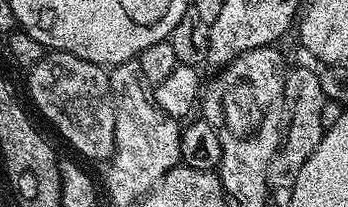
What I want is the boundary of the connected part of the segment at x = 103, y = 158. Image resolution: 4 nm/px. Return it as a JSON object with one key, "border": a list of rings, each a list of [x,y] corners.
{"border":[[[49,51],[27,69],[27,75],[32,108],[37,108],[49,120],[50,127],[78,153],[76,156],[86,157],[81,158],[86,162],[108,162],[116,150],[117,140],[115,107],[106,66],[79,59],[70,53]]]}

